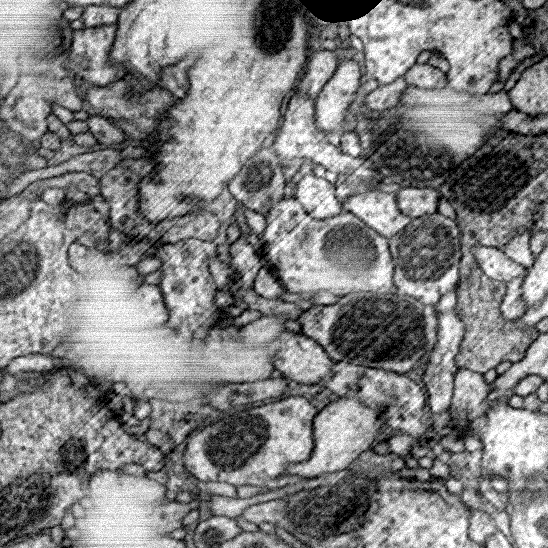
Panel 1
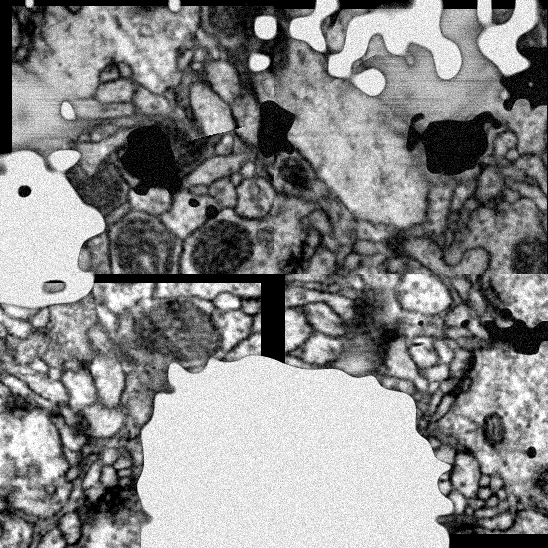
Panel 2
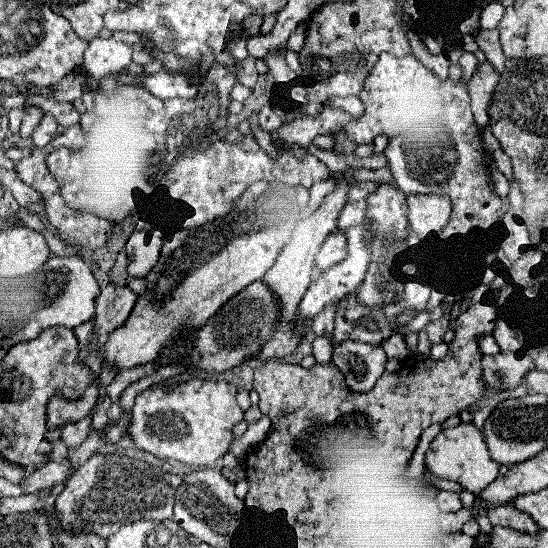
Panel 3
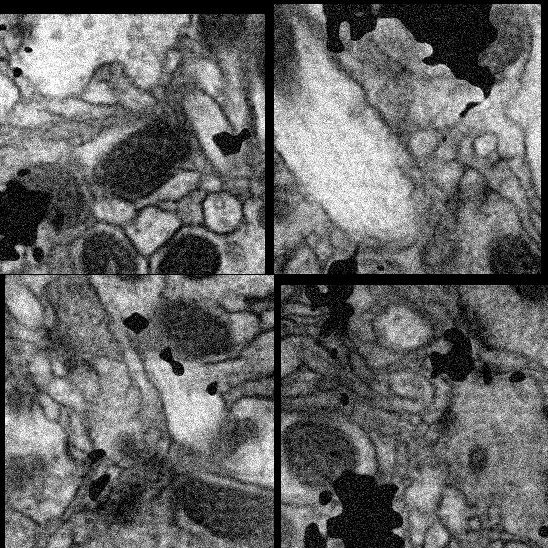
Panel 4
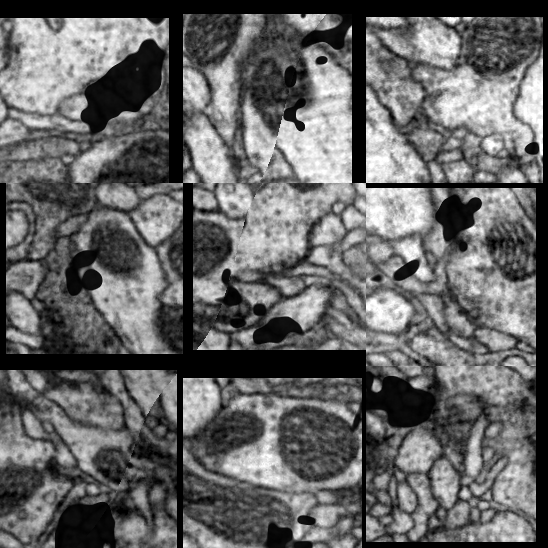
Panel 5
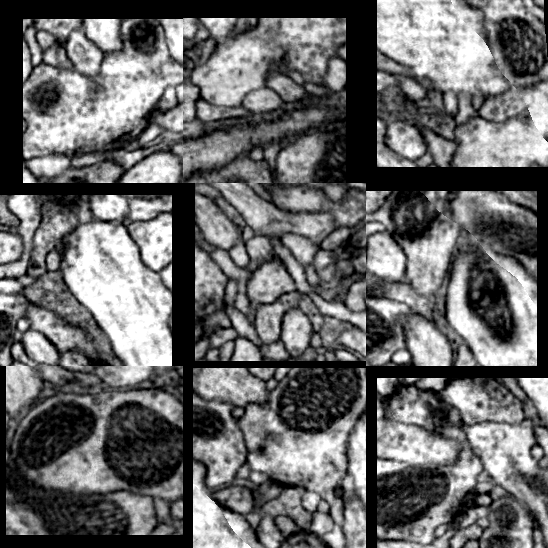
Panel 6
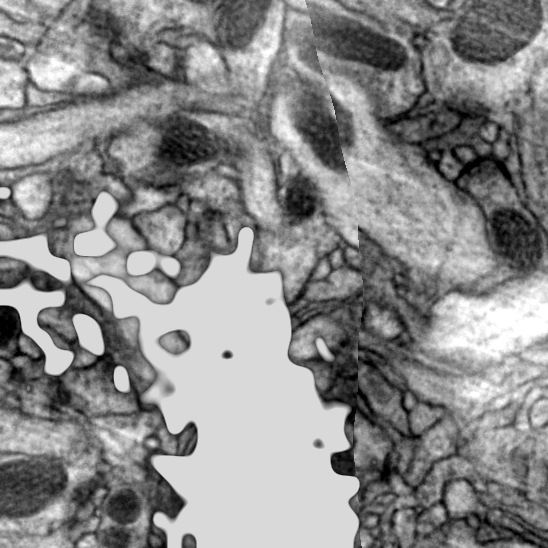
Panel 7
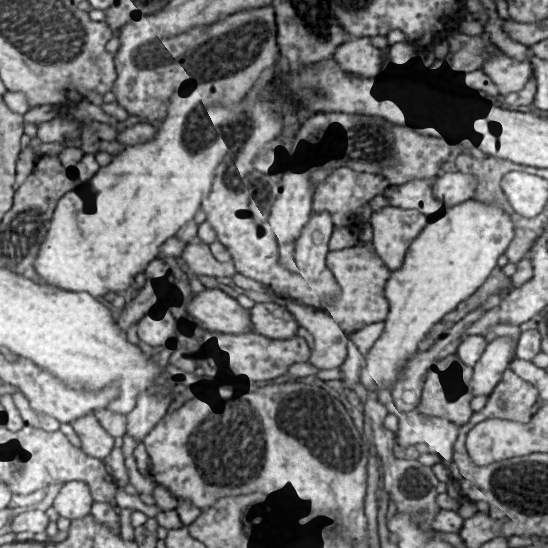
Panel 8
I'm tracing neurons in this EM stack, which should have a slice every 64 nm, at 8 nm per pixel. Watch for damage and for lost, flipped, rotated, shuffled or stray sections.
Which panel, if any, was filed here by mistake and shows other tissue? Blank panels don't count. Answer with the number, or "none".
3

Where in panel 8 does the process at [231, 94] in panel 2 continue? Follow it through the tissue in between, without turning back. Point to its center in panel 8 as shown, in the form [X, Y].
[358, 57]

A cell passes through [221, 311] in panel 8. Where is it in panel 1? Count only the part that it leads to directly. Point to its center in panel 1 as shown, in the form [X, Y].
[302, 361]

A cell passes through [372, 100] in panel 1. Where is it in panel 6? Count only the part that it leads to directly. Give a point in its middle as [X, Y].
[285, 86]

